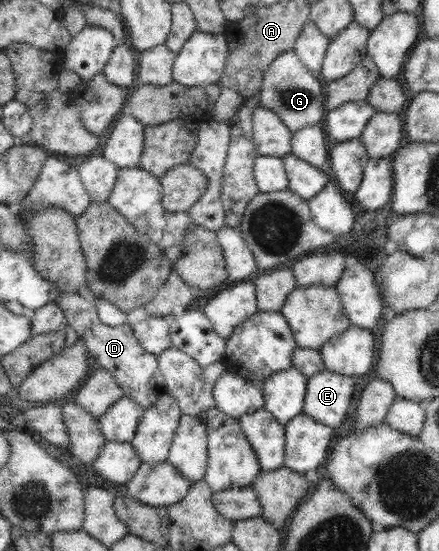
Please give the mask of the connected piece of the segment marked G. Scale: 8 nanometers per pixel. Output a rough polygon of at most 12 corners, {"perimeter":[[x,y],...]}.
{"perimeter":[[293,49],[267,67],[259,103],[292,133],[322,124],[325,88]]}

